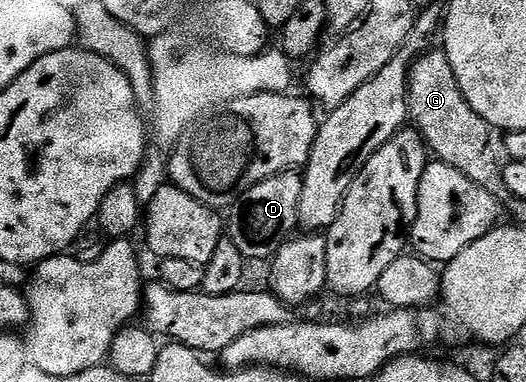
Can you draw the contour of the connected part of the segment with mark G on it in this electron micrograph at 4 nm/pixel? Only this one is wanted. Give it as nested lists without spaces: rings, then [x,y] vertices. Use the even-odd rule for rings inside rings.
[[[427,50],[410,65],[408,90],[406,91],[406,110],[411,125],[426,141],[426,147],[434,152],[439,161],[452,170],[460,170],[464,178],[476,182],[492,195],[501,197],[506,192],[502,181],[503,165],[498,164],[498,152],[490,141],[492,129],[490,123],[464,98],[460,90],[460,82],[456,82],[456,74],[452,70],[452,62],[448,62],[445,51]]]

